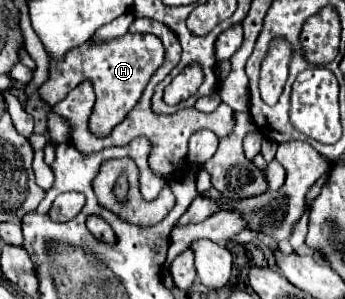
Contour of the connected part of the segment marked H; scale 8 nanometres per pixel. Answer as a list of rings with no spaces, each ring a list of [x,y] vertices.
[[[125,33],[123,37],[103,43],[87,41],[77,49],[71,49],[63,59],[49,57],[49,79],[39,87],[39,97],[45,105],[53,107],[55,103],[63,101],[63,97],[79,83],[91,81],[96,101],[89,118],[89,128],[96,136],[105,137],[137,105],[145,85],[149,83],[149,77],[157,71],[157,65],[161,65],[163,57],[165,49],[161,41],[157,41],[157,37],[153,35]]]

